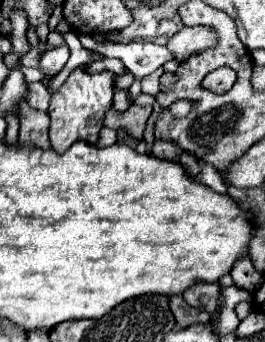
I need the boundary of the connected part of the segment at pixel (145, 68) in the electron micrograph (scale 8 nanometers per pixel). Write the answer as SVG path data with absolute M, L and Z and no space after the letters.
M80 34L79 40L83 47L98 50L106 58L118 58L124 66L132 72L134 82L130 86L130 96L136 98L140 94L140 80L160 68L166 60L172 60L172 54L158 44L152 42L130 42L130 44L116 44L116 42L97 43L92 36Z

